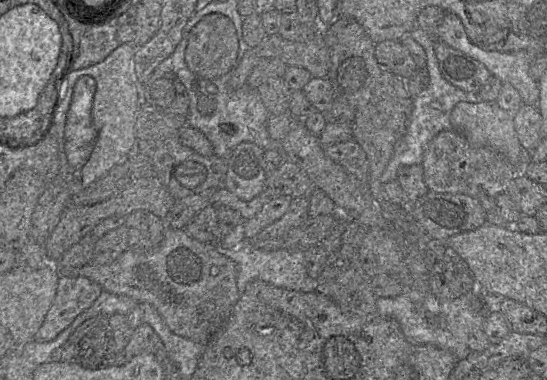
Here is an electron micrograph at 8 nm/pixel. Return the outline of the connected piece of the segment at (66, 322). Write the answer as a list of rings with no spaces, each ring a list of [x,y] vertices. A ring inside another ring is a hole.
[[[60,276],[54,301],[34,340],[49,342],[89,309],[104,290],[82,276]]]

